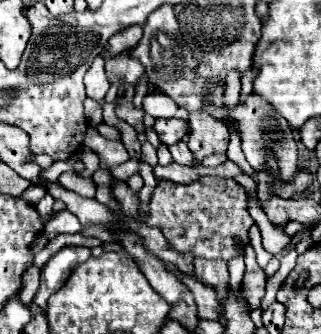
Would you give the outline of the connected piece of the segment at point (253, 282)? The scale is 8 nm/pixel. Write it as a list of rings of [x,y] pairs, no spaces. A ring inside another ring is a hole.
[[[246,244],[244,250],[244,258],[246,258],[246,272],[244,272],[244,280],[242,280],[242,296],[248,300],[250,308],[258,308],[260,300],[266,292],[266,274],[264,270],[258,266],[256,262],[256,254],[252,250],[252,244]]]

